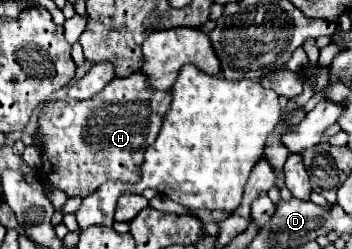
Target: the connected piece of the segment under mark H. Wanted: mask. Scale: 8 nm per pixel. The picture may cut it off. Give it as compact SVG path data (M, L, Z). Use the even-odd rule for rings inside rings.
M136 71L130 77L112 79L98 95L86 101L70 97L58 97L48 101L38 113L38 133L42 135L42 167L38 179L50 185L50 189L66 193L66 197L92 195L106 181L138 183L144 151L146 147L150 147L150 143L154 143L162 127L162 115L170 109L170 99L172 97L168 91L150 89L146 77Z

